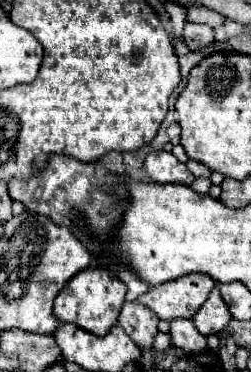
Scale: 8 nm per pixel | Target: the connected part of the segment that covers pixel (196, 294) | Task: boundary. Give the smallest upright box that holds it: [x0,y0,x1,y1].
[137,273,215,321]

